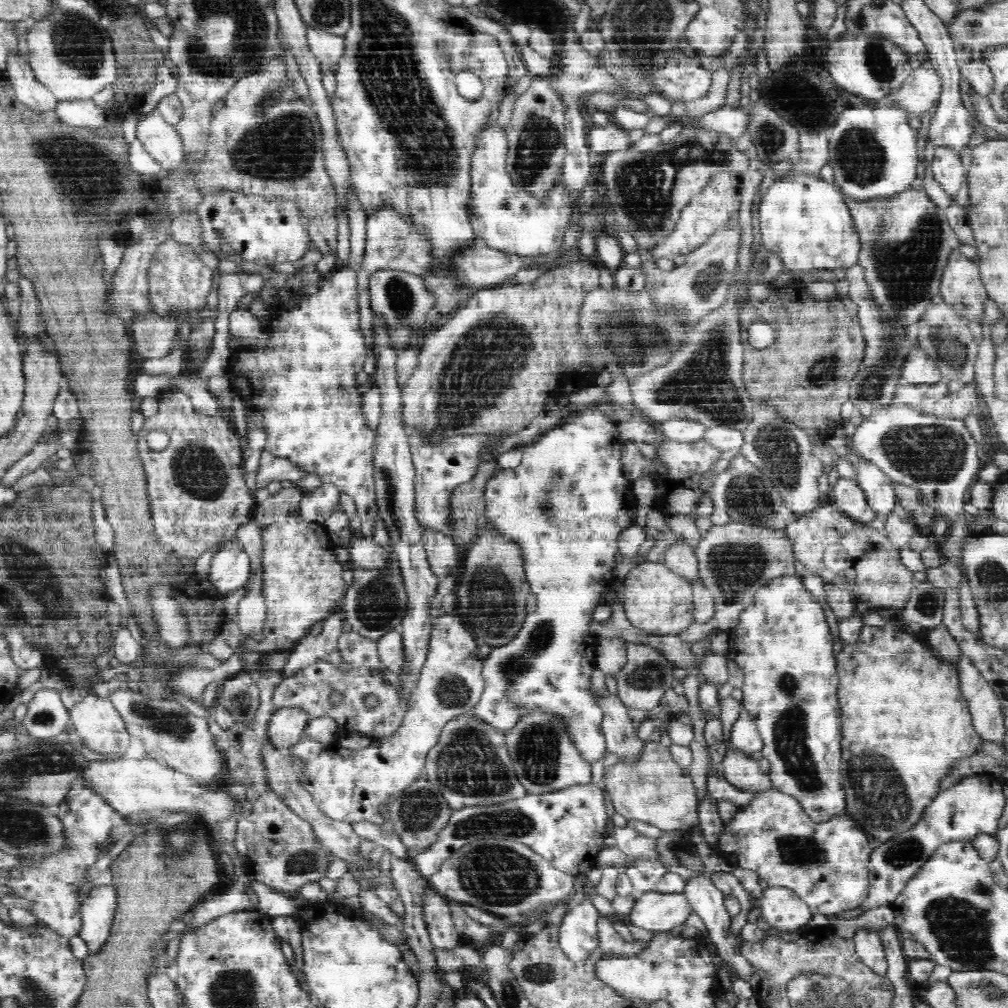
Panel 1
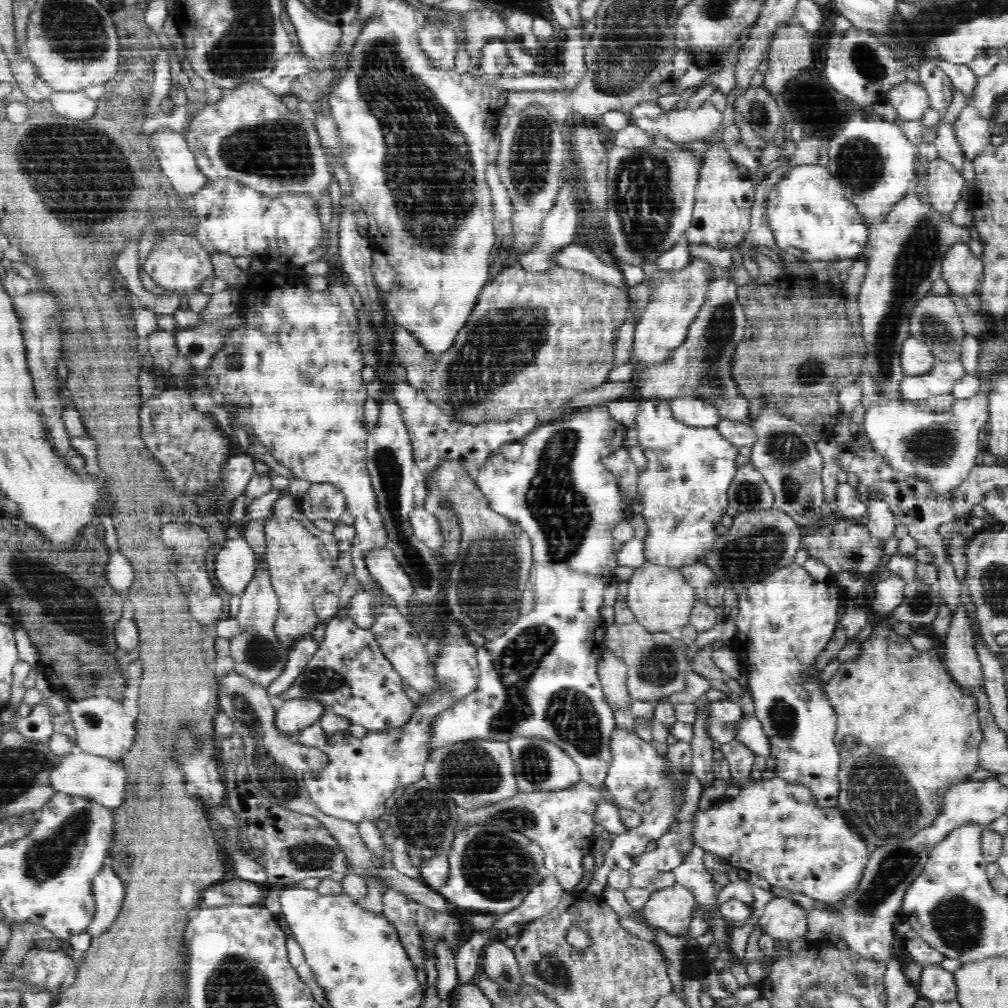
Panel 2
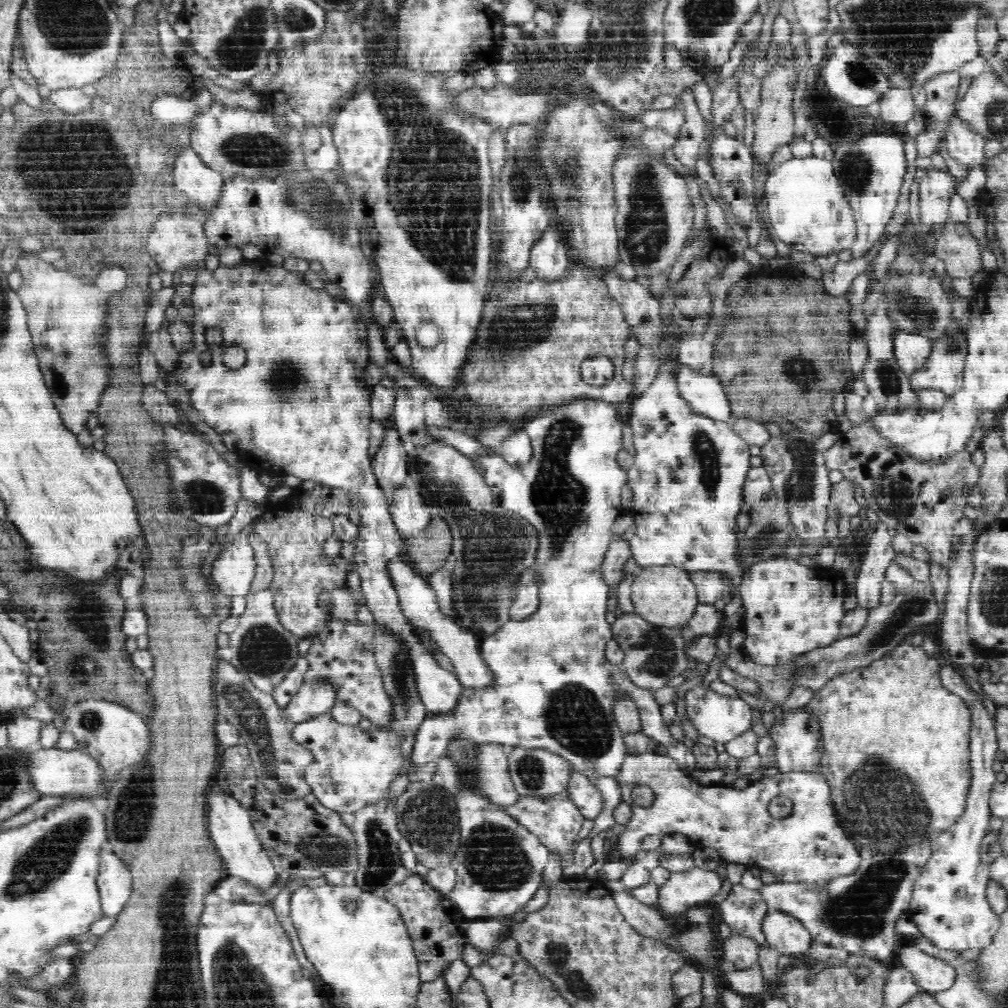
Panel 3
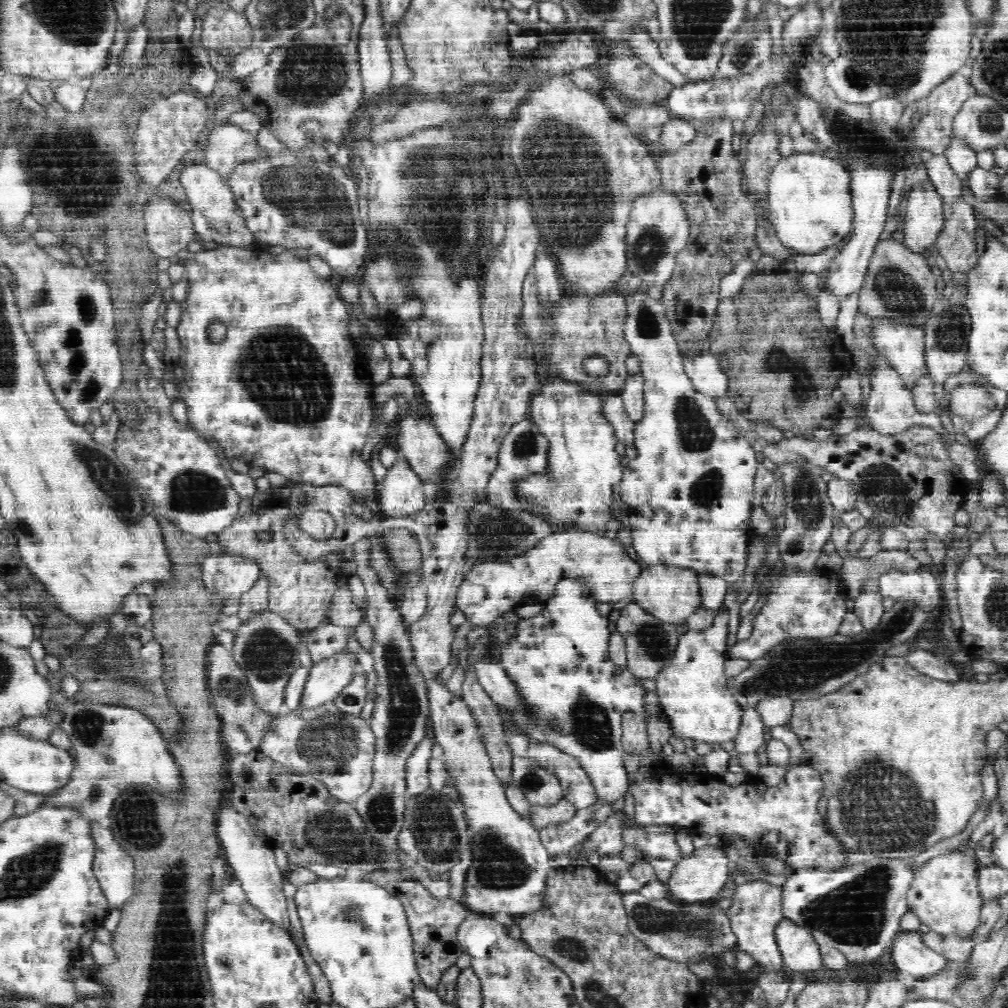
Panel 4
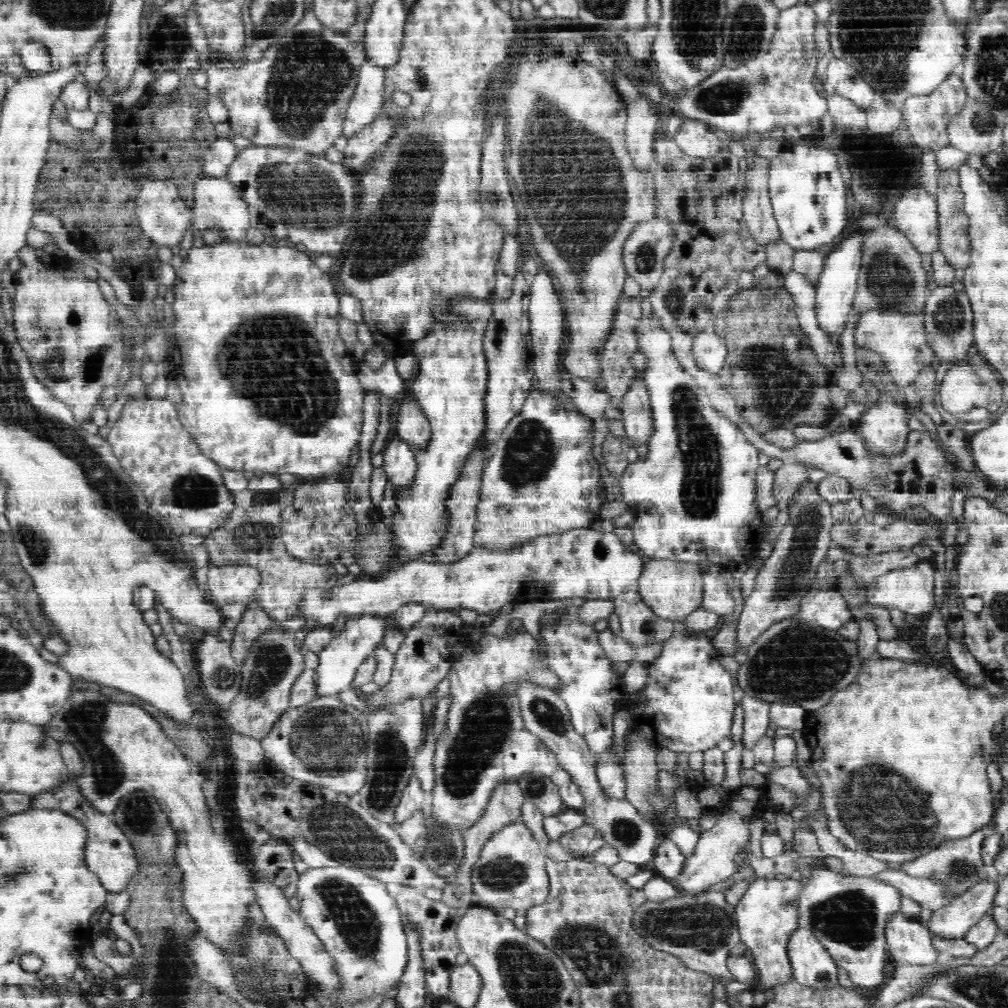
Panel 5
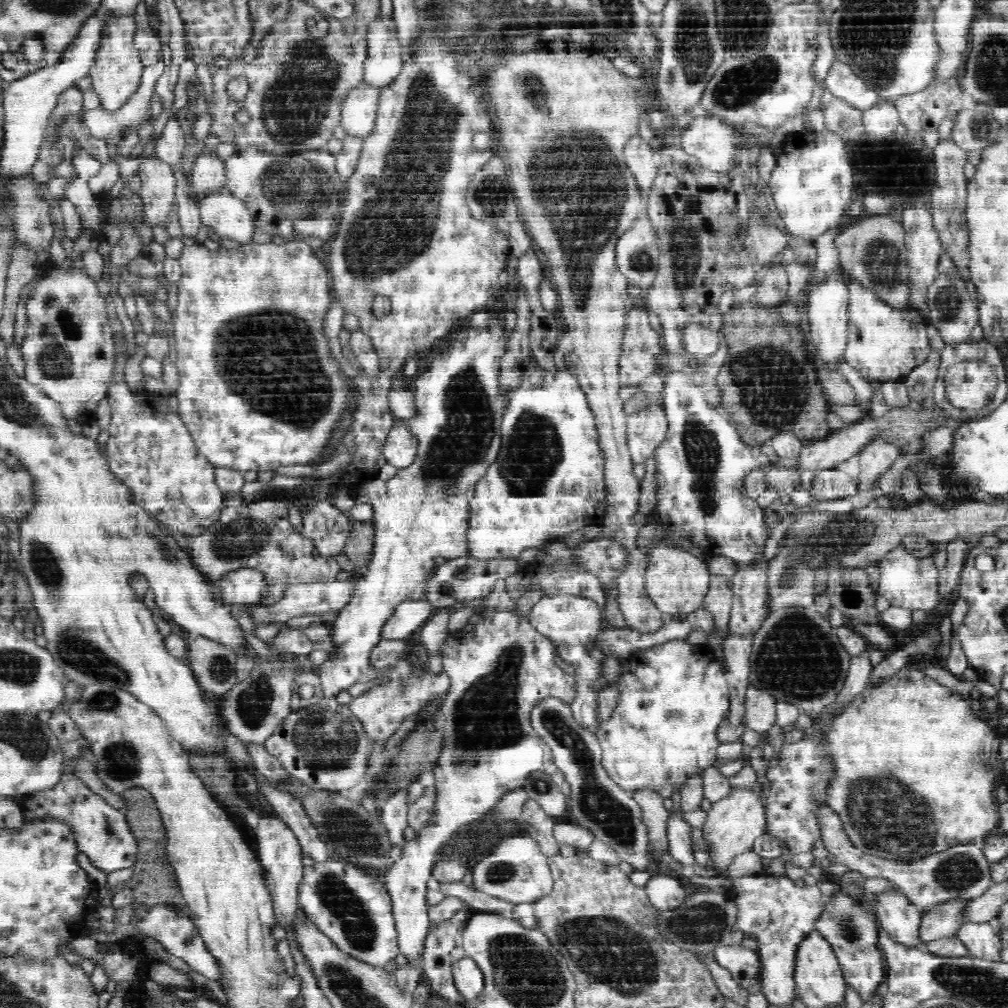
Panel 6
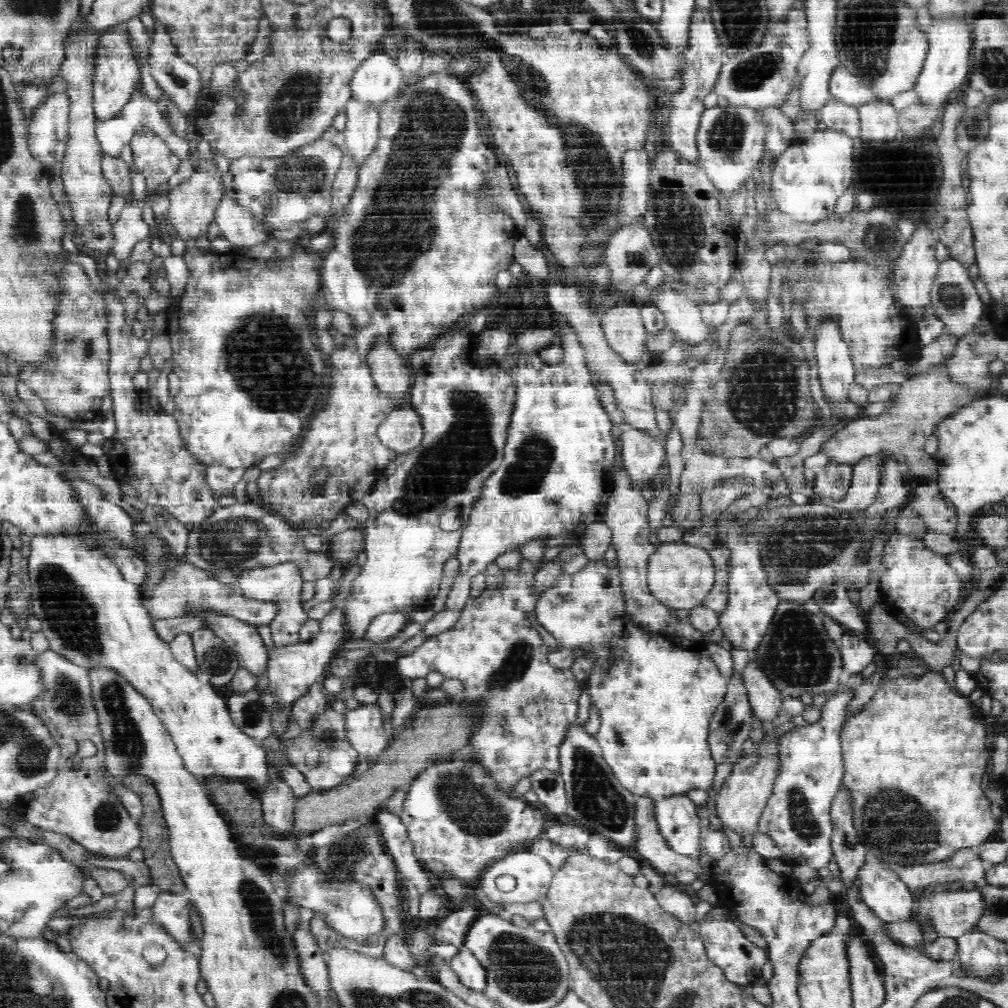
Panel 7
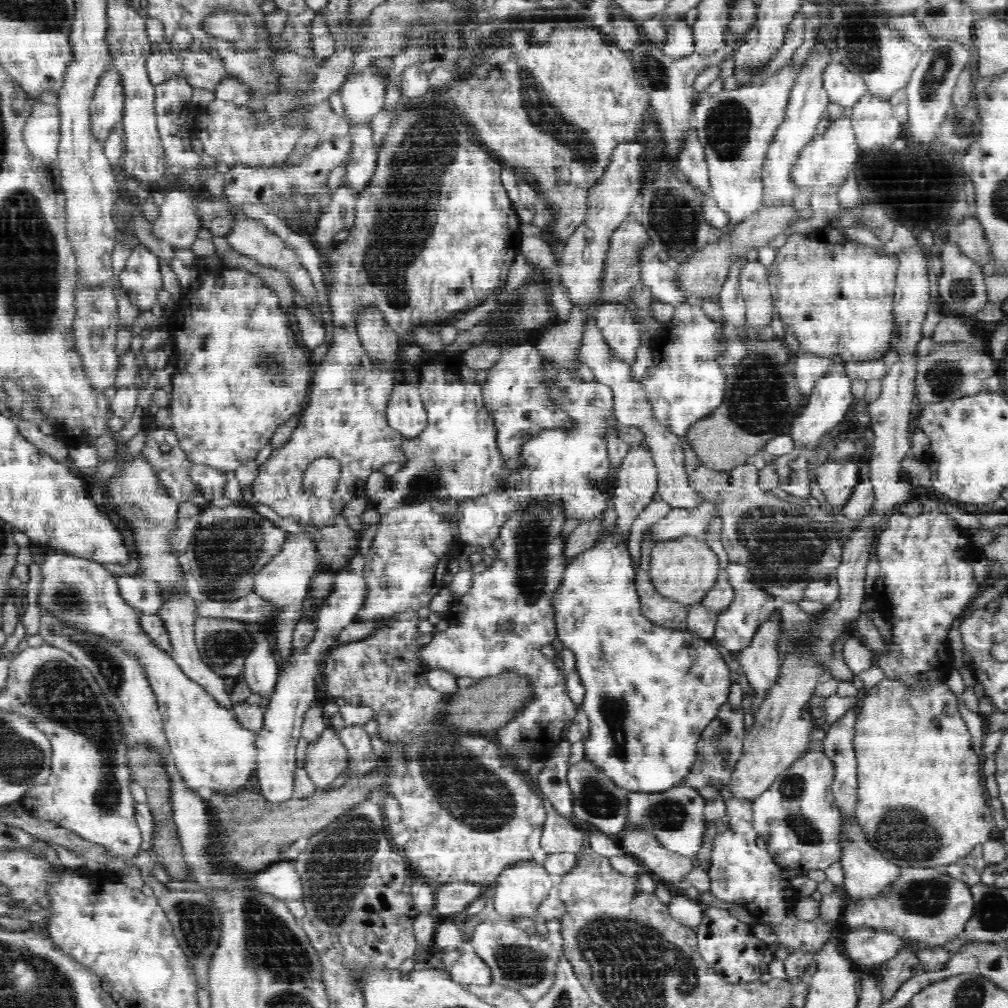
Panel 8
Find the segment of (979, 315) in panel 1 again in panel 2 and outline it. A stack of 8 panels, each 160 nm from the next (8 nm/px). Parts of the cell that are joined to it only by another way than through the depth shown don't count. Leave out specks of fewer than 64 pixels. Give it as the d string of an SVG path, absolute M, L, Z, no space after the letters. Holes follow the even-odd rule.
M954 242L944 252L941 273L950 289L950 292L962 298L969 295L978 295L983 281L983 259L977 258L970 250L968 242Z

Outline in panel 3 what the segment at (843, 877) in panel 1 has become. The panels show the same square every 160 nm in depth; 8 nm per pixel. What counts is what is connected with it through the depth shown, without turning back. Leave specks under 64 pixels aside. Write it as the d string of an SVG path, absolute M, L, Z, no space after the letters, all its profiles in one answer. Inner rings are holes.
M656 752L639 756L626 756L620 772L620 782L623 802L631 806L632 818L625 826L626 832L619 835L617 848L623 861L629 856L637 857L641 840L646 835L670 835L680 833L687 836L692 843L702 847L715 848L727 863L743 863L746 866L768 868L773 871L778 880L807 880L816 884L826 884L831 878L852 874L863 860L859 855L856 844L840 826L830 802L831 786L818 771L792 770L779 772L774 777L761 777L759 781L754 777L746 788L736 789L731 785L714 784L704 786L692 776L684 773L676 765L676 761L668 755ZM638 785L652 788L655 799L649 807L640 807L633 803L632 790ZM783 795L792 801L792 812L786 818L774 818L768 811L768 803L772 798Z

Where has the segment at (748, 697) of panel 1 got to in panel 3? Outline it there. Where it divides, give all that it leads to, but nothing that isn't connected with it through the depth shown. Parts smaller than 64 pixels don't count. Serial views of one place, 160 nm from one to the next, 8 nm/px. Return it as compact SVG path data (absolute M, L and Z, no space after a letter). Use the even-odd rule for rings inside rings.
M794 557L760 560L760 563L746 569L738 592L737 603L745 607L741 628L746 633L746 641L739 651L760 664L776 665L784 664L796 658L796 654L802 654L816 646L832 644L840 638L842 620L847 613L842 605L844 597L836 594L830 580L818 578L812 568L800 564ZM804 711L784 714L782 723L775 722L768 736L776 743L776 767L781 772L817 771L820 745L816 741L816 725Z

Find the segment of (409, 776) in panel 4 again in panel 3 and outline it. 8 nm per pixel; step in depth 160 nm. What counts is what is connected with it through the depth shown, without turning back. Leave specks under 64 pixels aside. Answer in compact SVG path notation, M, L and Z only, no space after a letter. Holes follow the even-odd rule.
M572 398L558 404L545 405L523 422L535 452L533 459L525 467L506 466L501 463L499 454L481 460L484 467L483 477L490 486L496 503L511 514L516 513L528 520L539 533L537 562L543 576L538 585L540 606L526 620L510 620L494 635L488 635L481 642L481 655L496 673L496 684L482 690L465 689L453 715L428 715L415 734L409 760L412 768L422 768L428 762L438 760L444 756L448 740L454 734L461 734L474 742L497 742L509 748L520 746L525 749L545 749L569 760L576 771L584 773L596 785L602 797L602 808L594 818L591 832L574 849L574 864L562 869L563 877L576 879L581 879L585 871L594 864L590 847L592 838L597 834L603 835L608 828L614 826L614 811L623 803L620 772L629 753L624 743L624 733L614 716L613 710L618 701L632 700L641 718L643 734L653 737L656 744L666 746L667 755L676 761L680 770L690 775L698 769L692 749L674 739L665 727L660 715L660 705L654 699L654 690L634 684L625 667L612 664L605 653L606 645L613 635L611 625L605 619L608 587L602 581L599 567L614 539L611 530L618 515L622 514L621 493L627 485L626 470L619 465L617 459L623 447L622 425L616 421L615 405L596 398Z

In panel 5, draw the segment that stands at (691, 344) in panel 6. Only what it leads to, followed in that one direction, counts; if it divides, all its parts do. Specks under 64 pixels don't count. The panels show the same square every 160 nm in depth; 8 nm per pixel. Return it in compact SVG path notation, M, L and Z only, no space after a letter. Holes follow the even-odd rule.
M709 328L694 336L691 352L696 357L696 362L700 365L700 368L717 373L724 366L727 346L724 339Z

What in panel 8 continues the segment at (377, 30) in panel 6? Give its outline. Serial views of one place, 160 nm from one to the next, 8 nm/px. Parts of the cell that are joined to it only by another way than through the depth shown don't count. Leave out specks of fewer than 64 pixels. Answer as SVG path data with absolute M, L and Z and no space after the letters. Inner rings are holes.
M362 73L341 85L339 96L351 125L370 125L374 116L383 110L385 87L377 76Z

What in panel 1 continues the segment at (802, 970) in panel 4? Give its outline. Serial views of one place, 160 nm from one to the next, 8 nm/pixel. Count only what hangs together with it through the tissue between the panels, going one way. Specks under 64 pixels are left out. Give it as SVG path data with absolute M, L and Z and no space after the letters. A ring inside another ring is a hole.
M768 886L762 890L764 896L759 900L759 909L763 920L770 924L773 930L778 932L800 932L800 928L810 927L812 922L813 912L794 891L786 887Z

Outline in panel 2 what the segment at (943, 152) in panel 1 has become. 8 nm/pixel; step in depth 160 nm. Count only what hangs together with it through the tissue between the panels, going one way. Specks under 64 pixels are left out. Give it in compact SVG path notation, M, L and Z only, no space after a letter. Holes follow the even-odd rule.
M937 158L926 164L926 187L924 194L928 194L928 206L932 211L950 217L952 210L962 196L964 179L948 161Z

